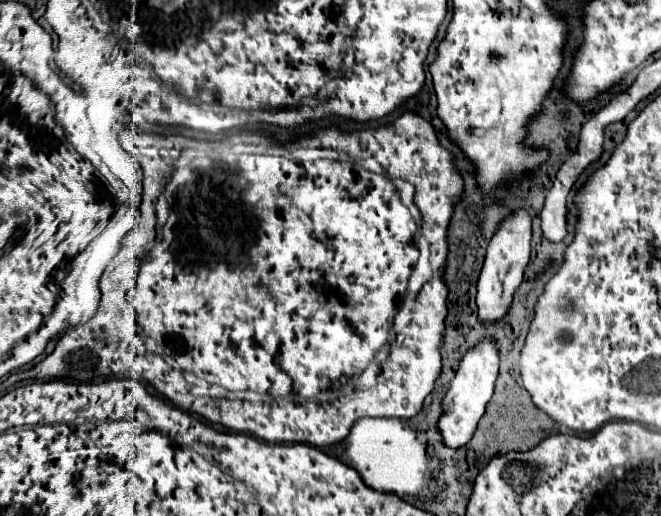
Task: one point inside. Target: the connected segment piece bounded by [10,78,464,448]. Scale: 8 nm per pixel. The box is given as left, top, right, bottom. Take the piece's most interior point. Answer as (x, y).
(331, 246)

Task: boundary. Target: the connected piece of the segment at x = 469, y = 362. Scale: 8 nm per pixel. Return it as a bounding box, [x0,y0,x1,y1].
[438,338,500,448]

